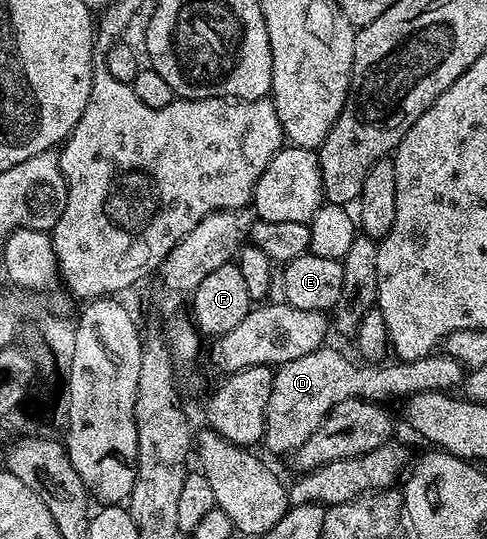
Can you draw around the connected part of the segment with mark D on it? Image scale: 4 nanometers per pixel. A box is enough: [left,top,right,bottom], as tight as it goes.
[262,345,464,453]

